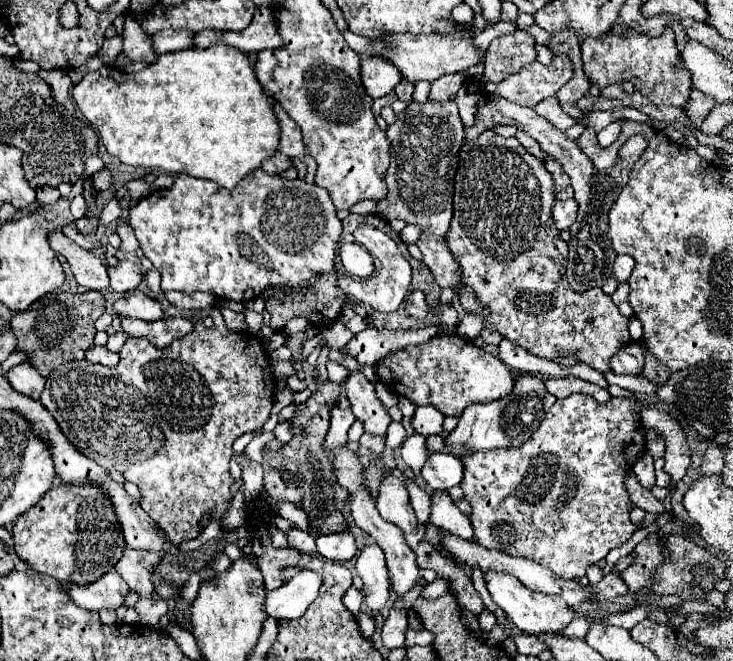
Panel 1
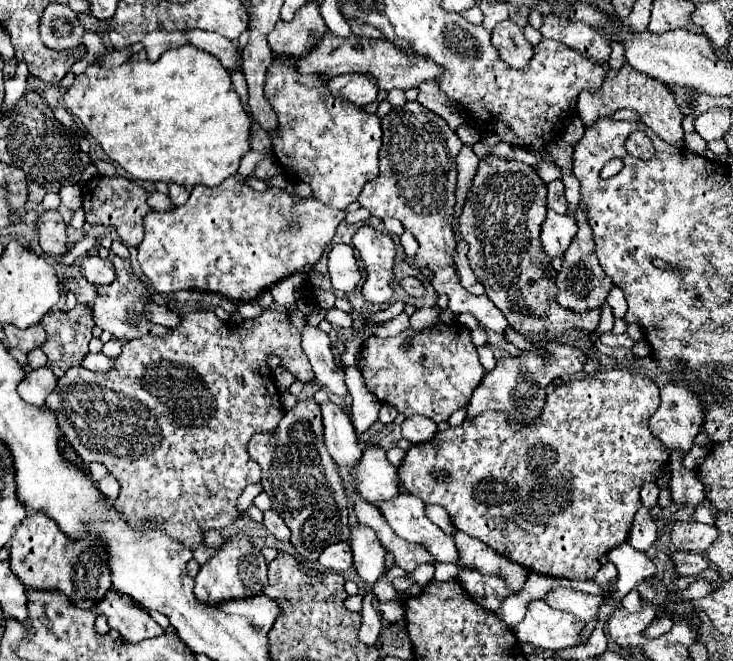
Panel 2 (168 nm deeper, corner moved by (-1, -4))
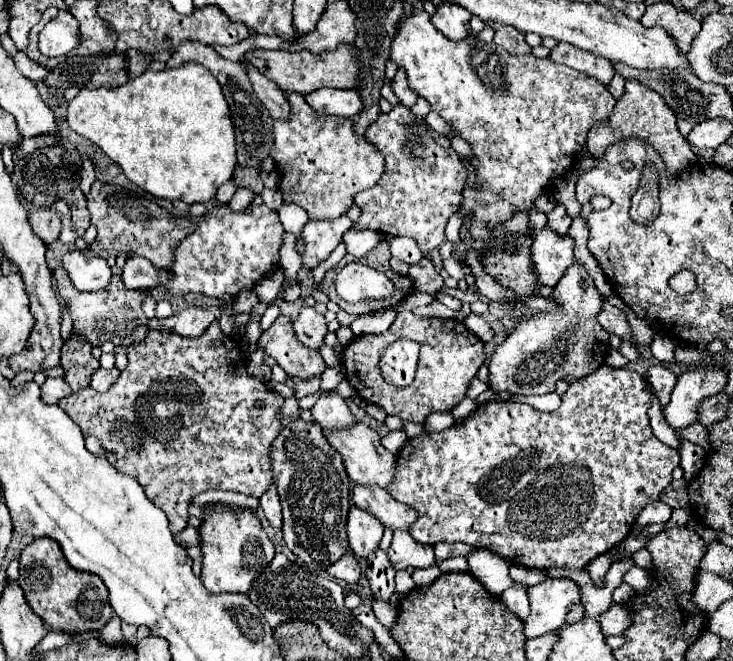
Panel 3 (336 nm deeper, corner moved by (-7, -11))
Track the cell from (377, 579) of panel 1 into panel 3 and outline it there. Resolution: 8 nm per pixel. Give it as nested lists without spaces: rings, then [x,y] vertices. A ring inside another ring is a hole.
[[[352,505],[350,513],[348,513],[346,531],[348,531],[352,553],[368,557],[370,553],[374,553],[378,549],[384,527],[370,511],[364,511],[364,509]]]

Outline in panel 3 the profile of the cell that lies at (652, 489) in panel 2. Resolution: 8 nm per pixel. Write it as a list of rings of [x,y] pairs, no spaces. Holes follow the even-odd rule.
[[[656,501],[656,503],[646,505],[646,507],[640,511],[640,515],[638,515],[638,519],[636,519],[636,525],[642,529],[642,527],[652,525],[652,523],[666,523],[666,521],[670,519],[670,515],[672,515],[672,507],[668,507],[668,505],[662,503],[662,501]]]

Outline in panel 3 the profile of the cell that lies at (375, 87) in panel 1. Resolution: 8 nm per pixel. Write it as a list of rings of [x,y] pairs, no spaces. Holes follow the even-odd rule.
[[[316,89],[304,95],[306,103],[322,115],[352,117],[360,113],[360,97],[352,89]]]

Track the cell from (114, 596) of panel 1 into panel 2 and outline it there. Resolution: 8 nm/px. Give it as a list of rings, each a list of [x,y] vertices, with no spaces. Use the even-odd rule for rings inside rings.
[[[114,588],[106,592],[94,610],[96,614],[104,614],[108,618],[108,626],[118,630],[120,636],[130,642],[140,642],[164,634],[164,630],[146,612],[132,606],[130,596],[124,596]]]

